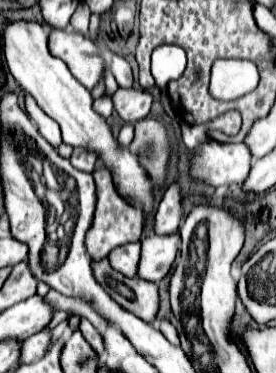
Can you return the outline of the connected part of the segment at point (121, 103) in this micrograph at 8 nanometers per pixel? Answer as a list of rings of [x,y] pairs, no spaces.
[[[119,88],[112,97],[114,108],[122,120],[135,123],[149,114],[151,94],[141,88]]]

